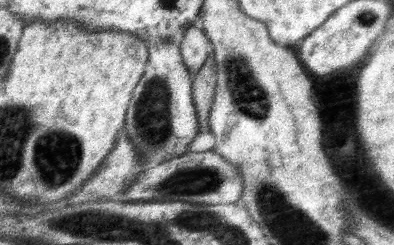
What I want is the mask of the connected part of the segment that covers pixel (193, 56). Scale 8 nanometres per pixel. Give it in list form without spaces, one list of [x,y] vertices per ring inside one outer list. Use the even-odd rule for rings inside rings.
[[[192,24],[188,31],[184,32],[179,48],[182,50],[183,62],[192,75],[202,68],[209,53],[213,50],[210,39],[197,24]]]

